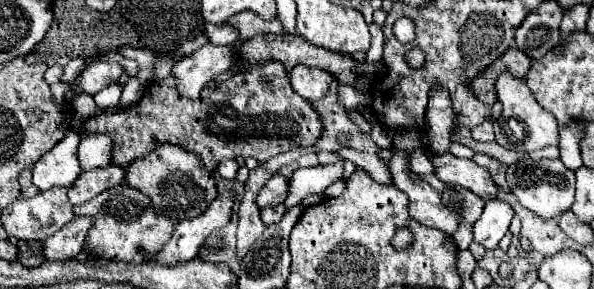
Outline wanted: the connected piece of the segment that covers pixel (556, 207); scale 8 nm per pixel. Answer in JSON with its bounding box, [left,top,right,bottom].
[507,156,575,220]

